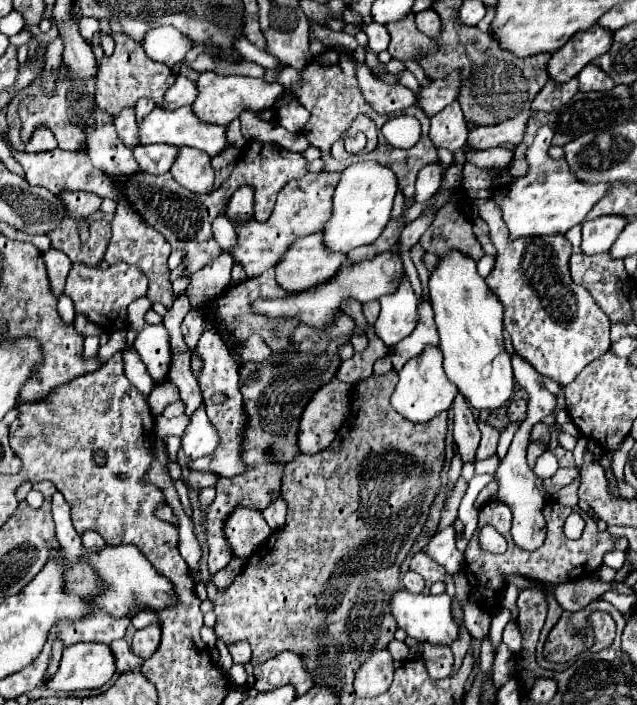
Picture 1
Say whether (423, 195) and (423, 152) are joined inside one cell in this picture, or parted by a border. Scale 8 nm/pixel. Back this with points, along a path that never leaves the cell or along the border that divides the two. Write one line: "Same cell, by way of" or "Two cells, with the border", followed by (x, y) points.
Two cells, with the border (413, 200), (415, 195), (415, 183), (419, 171), (426, 165), (432, 163), (440, 163)

